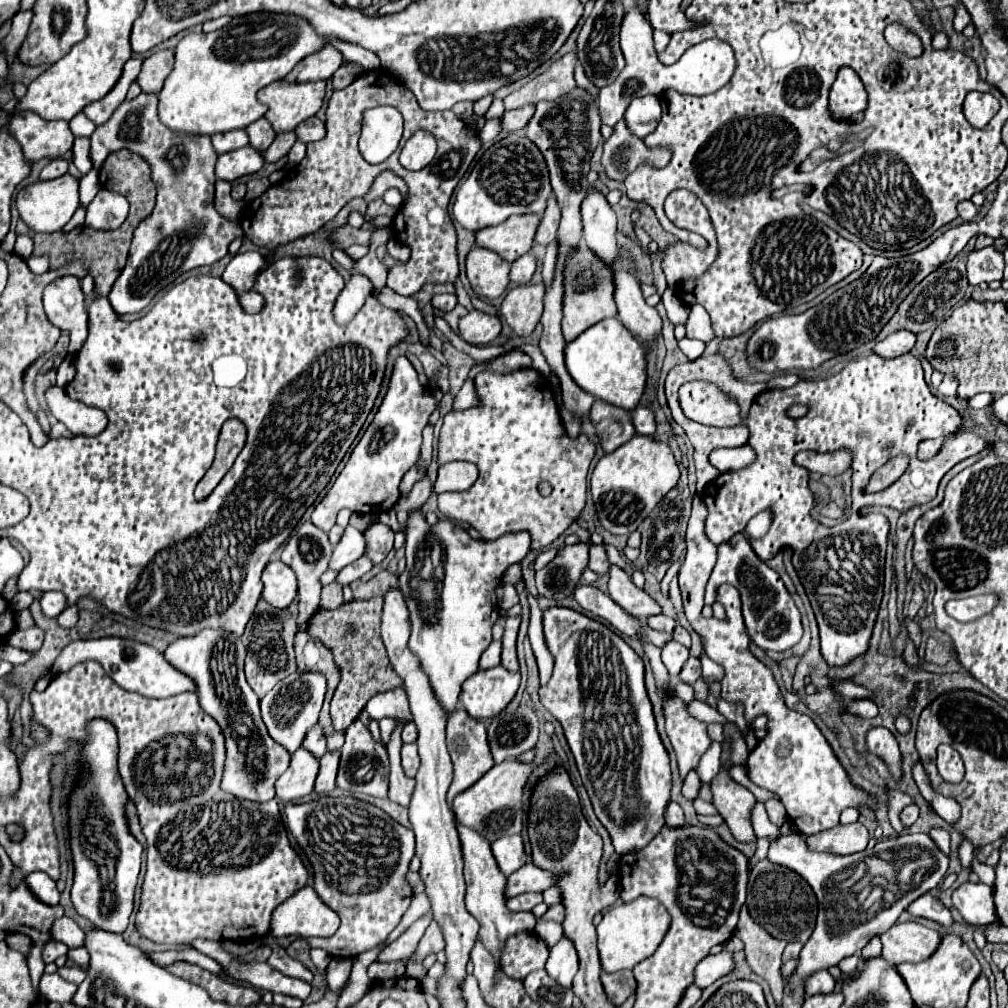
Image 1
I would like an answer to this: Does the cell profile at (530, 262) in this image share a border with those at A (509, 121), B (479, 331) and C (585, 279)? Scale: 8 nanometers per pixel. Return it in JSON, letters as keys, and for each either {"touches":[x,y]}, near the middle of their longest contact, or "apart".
{"A":"apart","B":"apart","C":"apart"}

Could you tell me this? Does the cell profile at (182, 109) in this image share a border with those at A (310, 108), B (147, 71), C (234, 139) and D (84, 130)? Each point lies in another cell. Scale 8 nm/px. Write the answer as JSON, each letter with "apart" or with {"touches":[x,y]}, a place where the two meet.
{"A":{"touches":[263,102]},"B":{"touches":[170,72]},"C":{"touches":[227,130]},"D":"apart"}

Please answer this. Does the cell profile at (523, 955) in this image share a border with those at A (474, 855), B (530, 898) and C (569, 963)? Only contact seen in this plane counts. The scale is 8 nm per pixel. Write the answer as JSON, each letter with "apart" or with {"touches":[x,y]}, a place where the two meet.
{"A":{"touches":[508,938]},"B":"apart","C":{"touches":[547,958]}}

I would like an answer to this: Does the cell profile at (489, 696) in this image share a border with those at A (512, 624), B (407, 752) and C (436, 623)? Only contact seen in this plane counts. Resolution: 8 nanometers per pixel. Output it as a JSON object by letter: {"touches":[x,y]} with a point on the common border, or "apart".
{"A":{"touches":[508,669]},"B":"apart","C":{"touches":[462,685]}}

